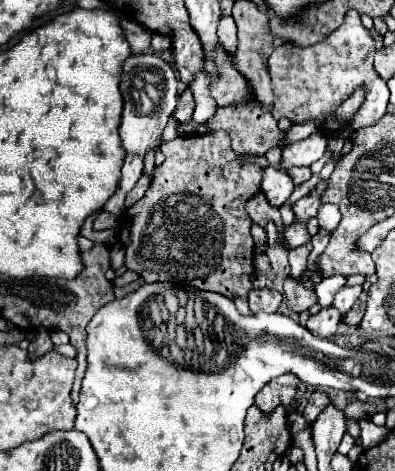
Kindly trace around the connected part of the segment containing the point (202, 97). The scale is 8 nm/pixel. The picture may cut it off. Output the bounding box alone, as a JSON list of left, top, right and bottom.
[189,74,217,124]

